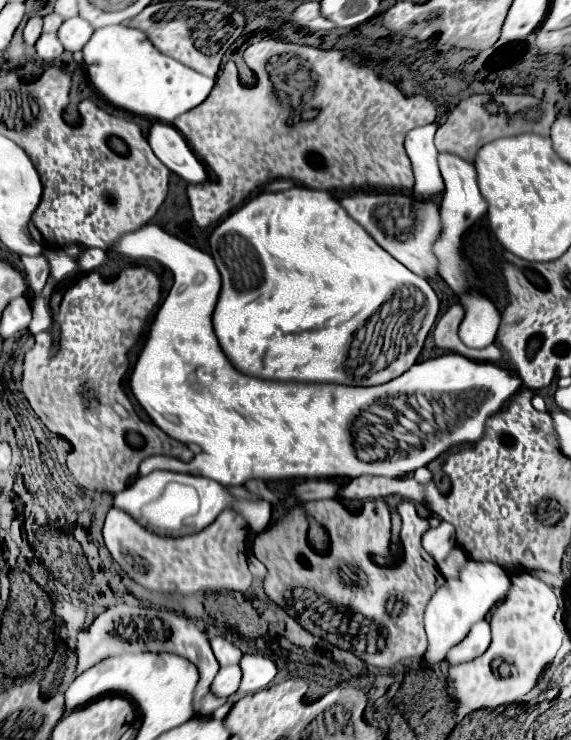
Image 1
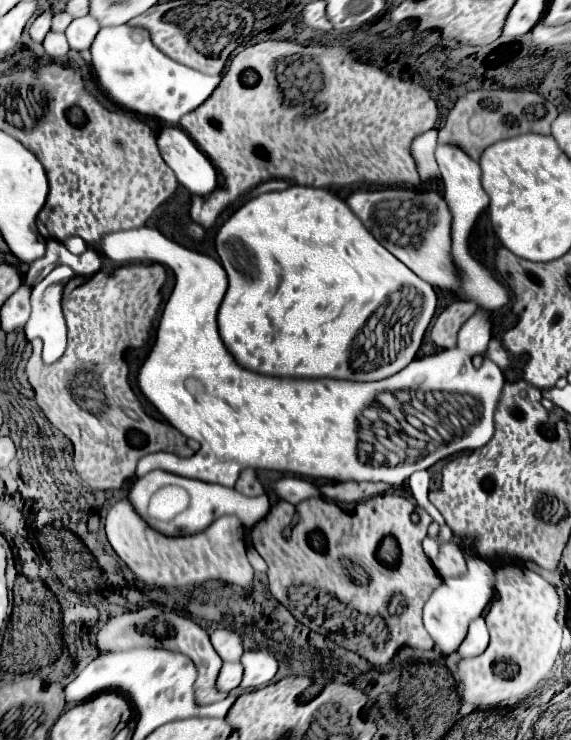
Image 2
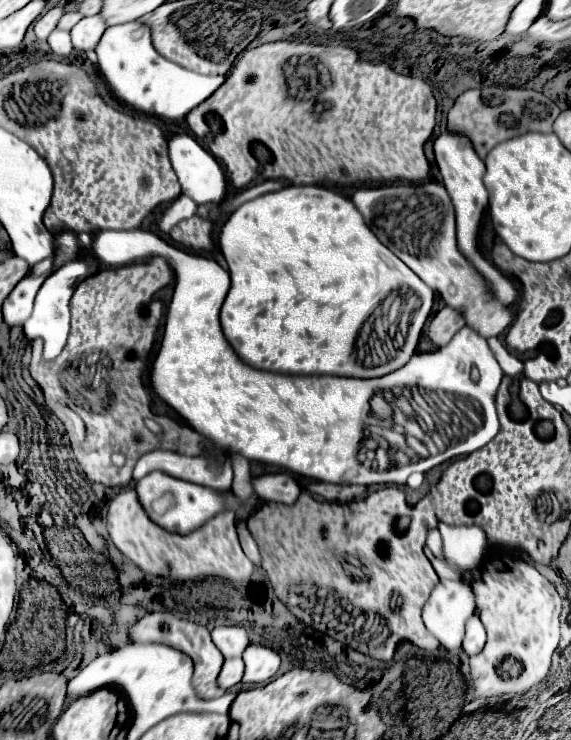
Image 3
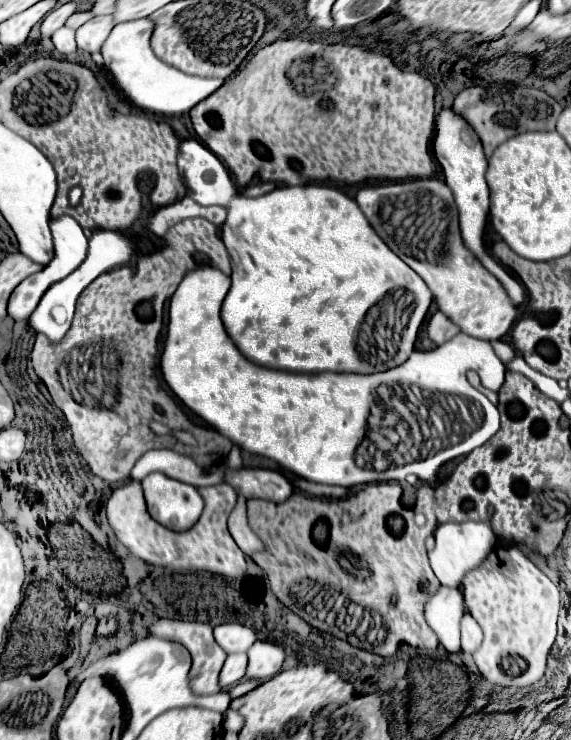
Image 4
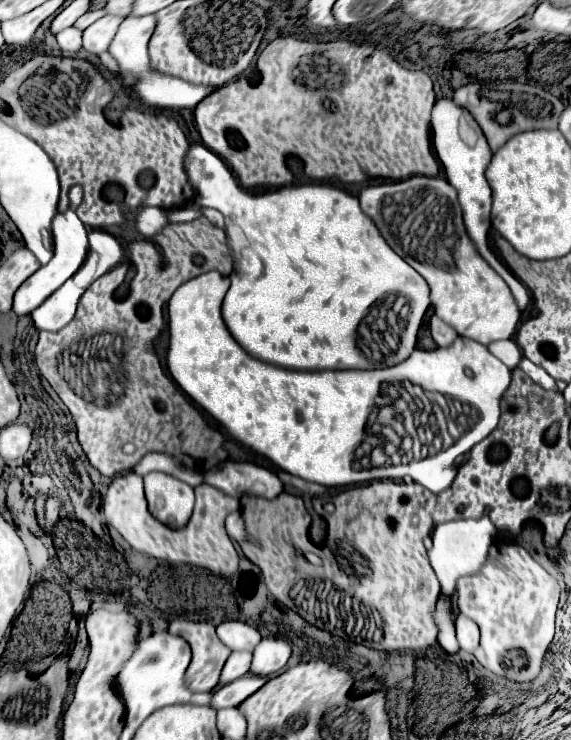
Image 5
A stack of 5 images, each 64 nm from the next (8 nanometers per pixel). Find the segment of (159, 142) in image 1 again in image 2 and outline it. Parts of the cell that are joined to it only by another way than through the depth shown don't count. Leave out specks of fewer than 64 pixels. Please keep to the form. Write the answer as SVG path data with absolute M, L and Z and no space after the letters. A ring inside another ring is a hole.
M172 126L162 128L158 134L158 148L191 195L205 196L217 188L217 169L184 130Z

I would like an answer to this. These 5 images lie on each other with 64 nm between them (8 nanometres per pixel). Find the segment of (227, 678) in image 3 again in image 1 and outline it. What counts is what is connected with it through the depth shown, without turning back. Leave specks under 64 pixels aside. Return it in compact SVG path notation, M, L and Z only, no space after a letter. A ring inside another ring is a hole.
M238 664L224 666L224 668L220 668L220 672L216 674L216 678L212 682L212 692L216 696L228 698L230 694L234 694L238 690L240 678L242 678L242 672L240 672L240 666Z

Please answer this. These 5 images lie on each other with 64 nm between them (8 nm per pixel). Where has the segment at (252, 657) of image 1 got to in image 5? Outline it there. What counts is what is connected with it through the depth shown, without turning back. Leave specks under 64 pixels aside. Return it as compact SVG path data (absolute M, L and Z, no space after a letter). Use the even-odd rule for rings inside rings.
M264 638L254 648L254 660L250 672L256 676L272 676L278 674L292 656L292 646L282 638Z

